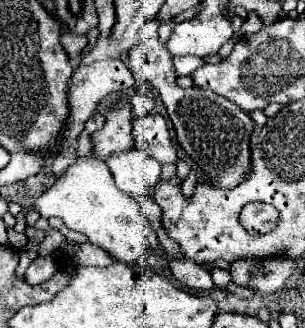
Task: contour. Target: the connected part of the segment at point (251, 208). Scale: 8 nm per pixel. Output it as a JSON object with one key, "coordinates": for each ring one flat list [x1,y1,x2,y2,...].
{"coordinates":[[251,202,243,206,239,222,249,234,267,234,277,226,279,212,275,206,263,202]]}

